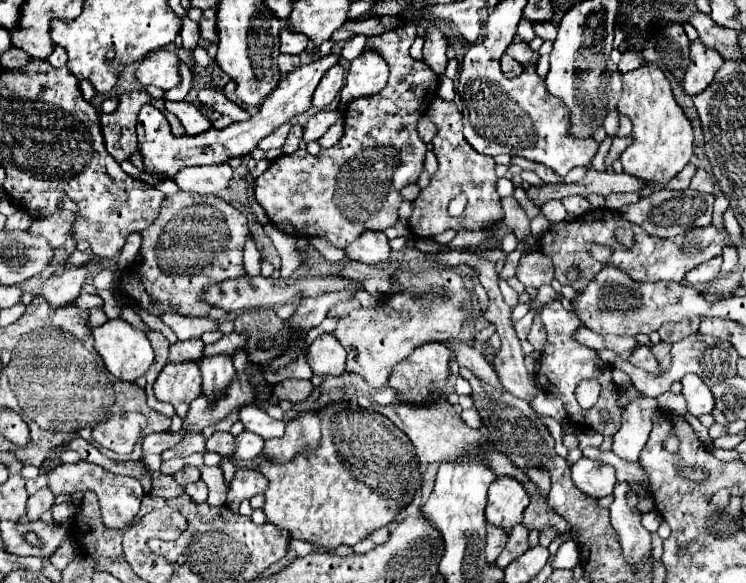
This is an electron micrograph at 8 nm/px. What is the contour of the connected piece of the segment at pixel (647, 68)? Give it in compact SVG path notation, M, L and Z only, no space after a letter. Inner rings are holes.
M644 64L634 72L624 74L624 94L618 104L618 112L628 116L634 124L634 142L628 146L620 160L624 172L642 178L650 188L662 188L672 180L692 156L692 124L676 104L670 82L652 64ZM680 152L680 156L676 156Z

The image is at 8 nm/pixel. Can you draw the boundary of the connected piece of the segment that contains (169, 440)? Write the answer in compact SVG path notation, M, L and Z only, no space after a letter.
M184 428L176 434L146 434L142 438L142 456L148 456L148 454L162 454L164 450L172 448L174 444L178 444L184 436Z

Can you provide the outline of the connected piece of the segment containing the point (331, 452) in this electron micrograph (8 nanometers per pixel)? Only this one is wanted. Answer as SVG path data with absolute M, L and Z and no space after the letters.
M338 402L320 412L324 414L320 450L312 454L298 454L288 464L264 460L258 470L270 480L270 486L264 492L264 514L268 522L286 530L290 538L306 540L320 548L334 550L340 544L354 546L356 542L368 538L374 530L384 528L396 520L400 510L404 510L420 490L420 462L416 460L416 452L408 436L404 436L404 432L400 432L386 416L378 414L376 410L362 408L360 414L356 402Z

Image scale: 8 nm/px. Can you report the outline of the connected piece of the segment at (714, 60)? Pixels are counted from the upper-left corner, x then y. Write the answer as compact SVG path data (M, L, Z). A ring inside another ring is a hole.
M692 42L690 46L690 64L682 80L682 88L688 96L696 96L704 92L714 80L716 72L722 66L722 56L716 50L704 48L700 42Z

